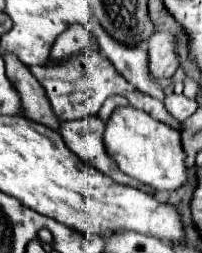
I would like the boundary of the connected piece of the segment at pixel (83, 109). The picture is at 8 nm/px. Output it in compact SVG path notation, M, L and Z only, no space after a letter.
M87 47L83 53L63 63L49 63L45 67L31 67L31 73L35 75L35 79L43 85L45 95L51 103L53 113L57 115L59 121L71 121L71 119L85 119L85 117L93 117L99 113L101 105L105 103L107 97L111 95L123 95L129 99L131 107L135 109L143 109L145 113L149 113L153 119L167 123L169 127L181 131L181 123L177 123L177 119L173 119L167 111L165 105L141 91L137 91L115 67L113 63L109 63L109 59L105 59L97 49Z

